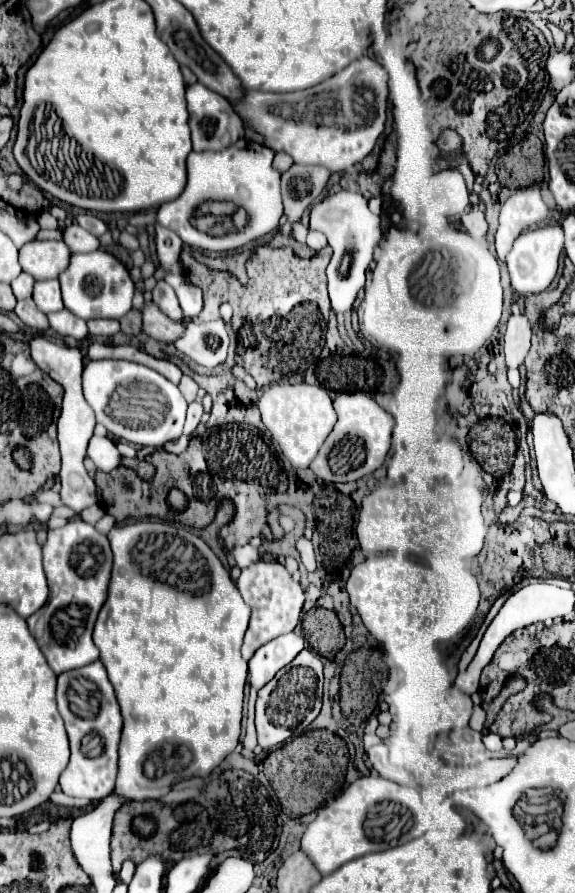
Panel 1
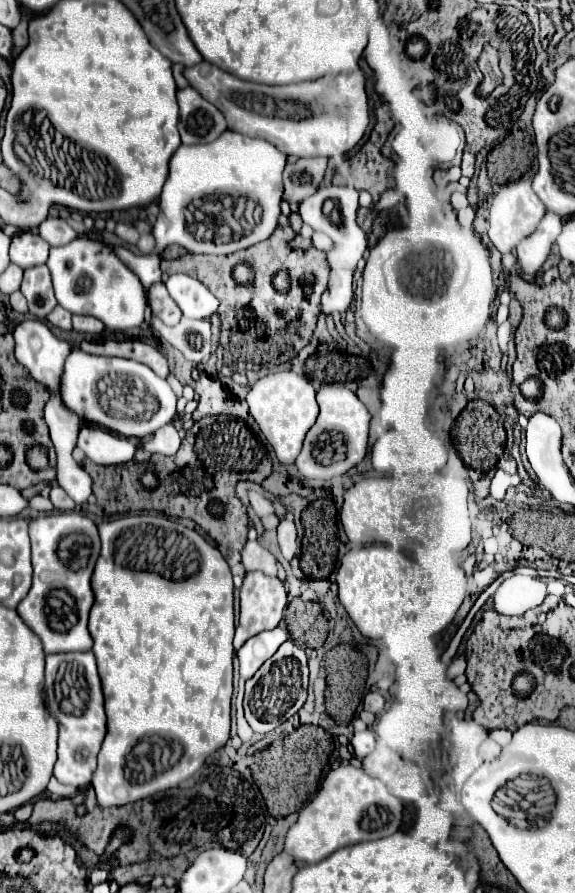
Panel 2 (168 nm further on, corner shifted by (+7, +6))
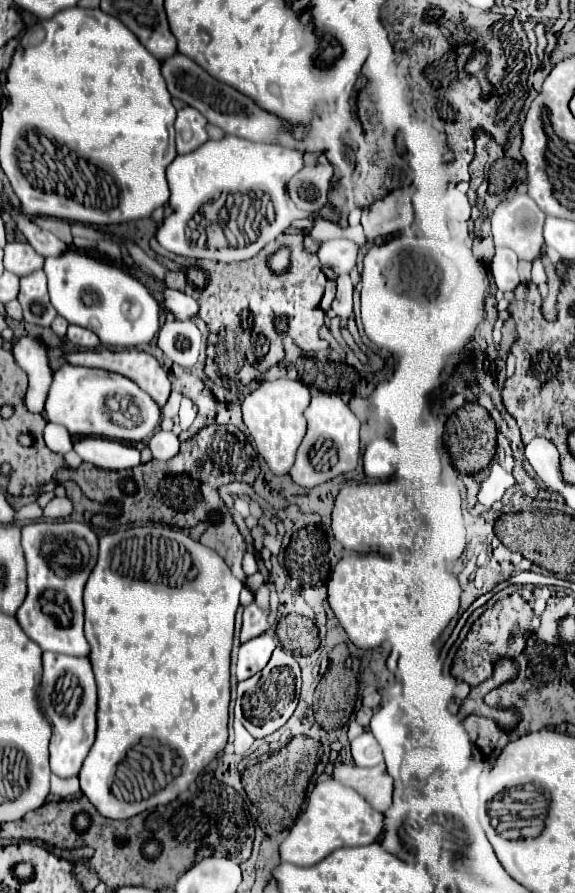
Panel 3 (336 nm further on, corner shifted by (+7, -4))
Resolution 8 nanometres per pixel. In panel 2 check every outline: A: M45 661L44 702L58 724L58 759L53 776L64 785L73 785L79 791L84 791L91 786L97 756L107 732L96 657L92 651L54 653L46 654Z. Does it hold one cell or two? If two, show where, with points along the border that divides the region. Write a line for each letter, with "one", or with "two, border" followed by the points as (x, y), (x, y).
A: one

